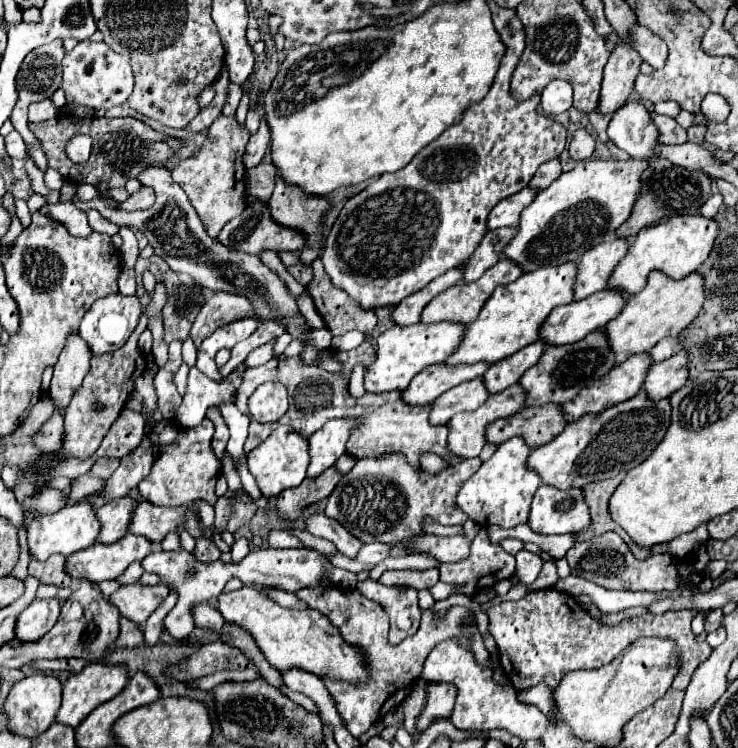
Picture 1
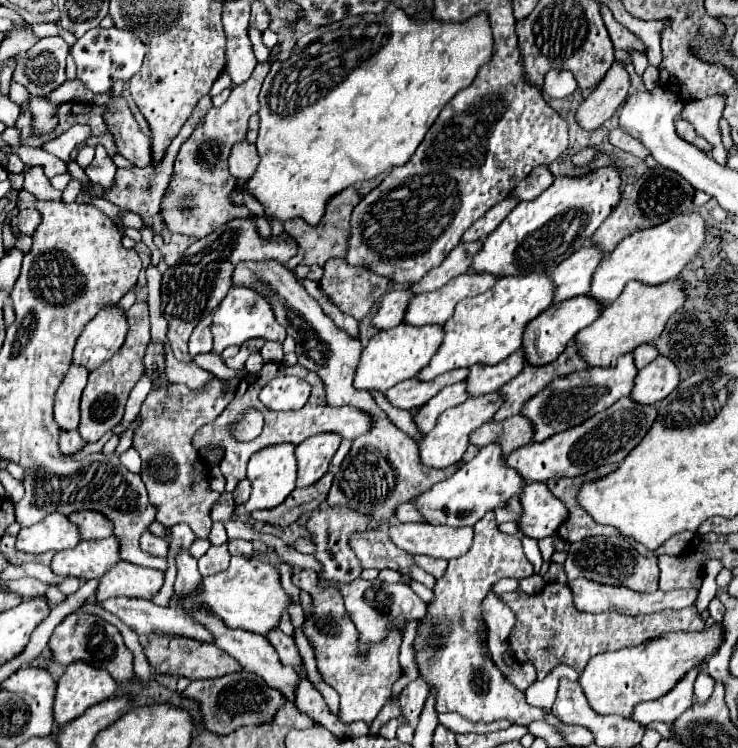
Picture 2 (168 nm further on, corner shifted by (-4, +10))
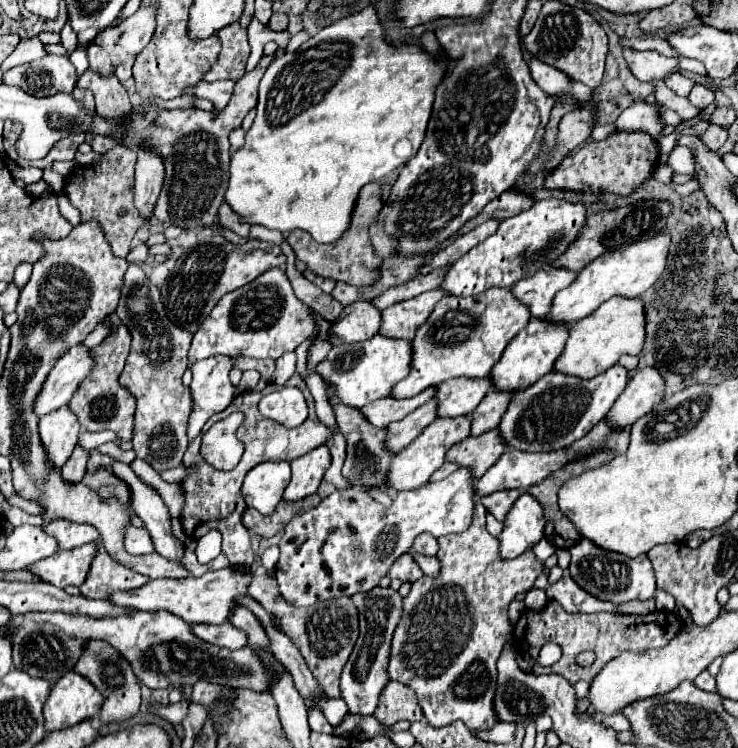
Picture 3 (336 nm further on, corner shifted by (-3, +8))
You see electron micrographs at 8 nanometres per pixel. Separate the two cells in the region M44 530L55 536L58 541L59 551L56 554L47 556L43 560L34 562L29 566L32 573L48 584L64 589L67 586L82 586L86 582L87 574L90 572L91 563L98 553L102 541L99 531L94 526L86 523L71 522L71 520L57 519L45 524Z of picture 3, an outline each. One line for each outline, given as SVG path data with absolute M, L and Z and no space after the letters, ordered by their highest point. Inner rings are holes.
M57 519L43 527L46 533L55 536L59 550L72 550L100 539L99 531L94 526L86 523Z
M101 539L89 542L72 550L59 550L56 554L29 566L32 573L48 584L64 589L67 586L82 586L90 572L91 563L98 553Z

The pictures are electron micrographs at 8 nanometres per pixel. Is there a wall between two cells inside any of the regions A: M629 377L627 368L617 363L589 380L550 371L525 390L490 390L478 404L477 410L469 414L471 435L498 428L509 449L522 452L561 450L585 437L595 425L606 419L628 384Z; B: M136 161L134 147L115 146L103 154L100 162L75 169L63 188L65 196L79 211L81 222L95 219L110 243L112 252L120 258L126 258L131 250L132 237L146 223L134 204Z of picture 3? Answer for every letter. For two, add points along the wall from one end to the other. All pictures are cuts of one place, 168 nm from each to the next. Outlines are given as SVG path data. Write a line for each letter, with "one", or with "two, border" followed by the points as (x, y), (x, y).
A: two, border (515, 391), (497, 425), (498, 427)
B: one

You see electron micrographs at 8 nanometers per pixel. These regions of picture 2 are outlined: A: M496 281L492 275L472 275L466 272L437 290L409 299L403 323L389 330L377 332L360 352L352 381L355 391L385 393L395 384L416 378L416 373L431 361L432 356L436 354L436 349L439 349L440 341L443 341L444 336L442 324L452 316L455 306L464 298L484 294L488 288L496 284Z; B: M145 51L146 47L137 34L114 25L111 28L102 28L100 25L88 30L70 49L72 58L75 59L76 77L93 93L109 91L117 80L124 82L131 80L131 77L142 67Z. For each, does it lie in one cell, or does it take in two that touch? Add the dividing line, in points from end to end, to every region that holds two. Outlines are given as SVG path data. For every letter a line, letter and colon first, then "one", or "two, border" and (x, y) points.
A: two, border (403, 323), (409, 323), (412, 326), (425, 324), (441, 325)
B: one

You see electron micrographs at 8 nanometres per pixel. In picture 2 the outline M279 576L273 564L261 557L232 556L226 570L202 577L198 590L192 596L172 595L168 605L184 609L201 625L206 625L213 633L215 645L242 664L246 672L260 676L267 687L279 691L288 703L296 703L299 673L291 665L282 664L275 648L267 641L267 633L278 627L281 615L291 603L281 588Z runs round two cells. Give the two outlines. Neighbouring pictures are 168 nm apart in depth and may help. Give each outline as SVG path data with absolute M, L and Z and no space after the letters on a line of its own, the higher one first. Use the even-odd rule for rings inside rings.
M232 556L226 570L202 577L198 590L192 596L172 595L168 605L176 605L186 612L206 610L226 628L267 637L271 629L278 627L281 615L289 609L291 603L290 597L281 588L279 576L273 564L261 557Z
M190 610L187 614L195 618L201 625L206 625L213 633L215 645L219 645L219 648L242 664L246 672L260 676L260 679L267 683L267 687L279 691L288 703L296 703L296 691L298 691L300 683L299 673L291 665L281 663L279 655L275 648L272 648L271 644L268 643L267 637L255 635L254 632L226 628L219 619L206 610Z

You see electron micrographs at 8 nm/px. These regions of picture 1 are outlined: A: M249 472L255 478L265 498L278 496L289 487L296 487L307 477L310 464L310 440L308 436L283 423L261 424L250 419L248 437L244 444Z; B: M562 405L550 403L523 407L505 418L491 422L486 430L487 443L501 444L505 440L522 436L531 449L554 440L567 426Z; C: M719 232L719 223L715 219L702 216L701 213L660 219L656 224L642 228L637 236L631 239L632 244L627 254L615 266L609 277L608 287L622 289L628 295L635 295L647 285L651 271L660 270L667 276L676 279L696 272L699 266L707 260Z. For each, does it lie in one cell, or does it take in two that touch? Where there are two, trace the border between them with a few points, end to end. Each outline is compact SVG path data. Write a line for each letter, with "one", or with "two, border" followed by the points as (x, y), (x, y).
A: two, border (275, 424), (263, 442), (246, 453)
B: one
C: one

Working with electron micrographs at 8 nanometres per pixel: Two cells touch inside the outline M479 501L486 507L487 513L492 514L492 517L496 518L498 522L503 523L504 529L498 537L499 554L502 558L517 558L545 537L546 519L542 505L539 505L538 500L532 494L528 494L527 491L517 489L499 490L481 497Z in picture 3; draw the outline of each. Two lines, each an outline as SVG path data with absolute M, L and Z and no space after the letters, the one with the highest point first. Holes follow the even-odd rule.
M517 489L499 490L481 497L479 501L486 507L487 513L503 523L513 502L520 497L520 494L523 494L523 491Z
M523 491L513 502L503 526L498 537L499 554L504 559L517 558L545 537L546 519L542 505L532 494Z

